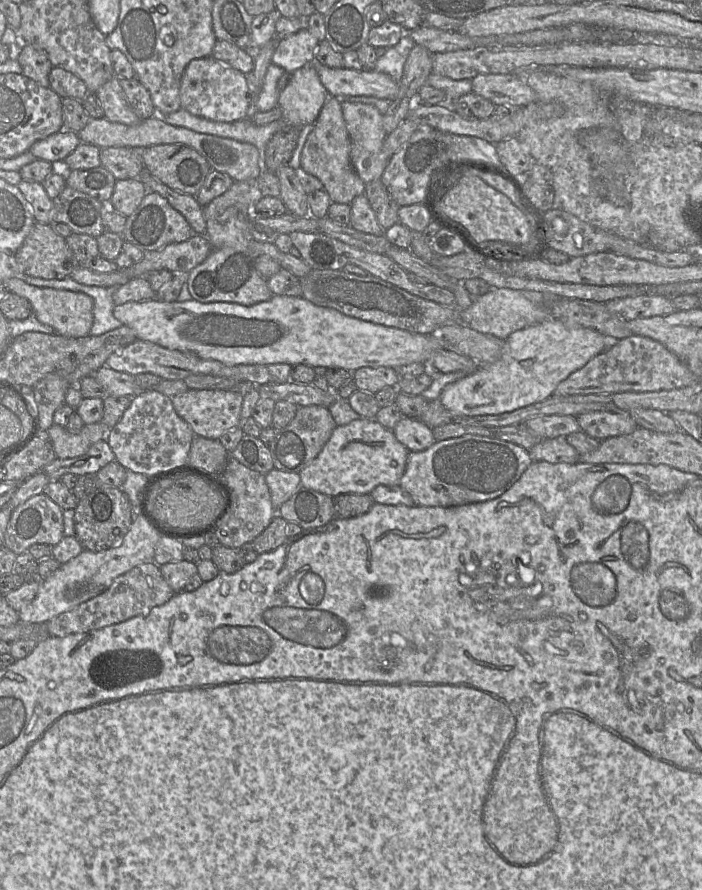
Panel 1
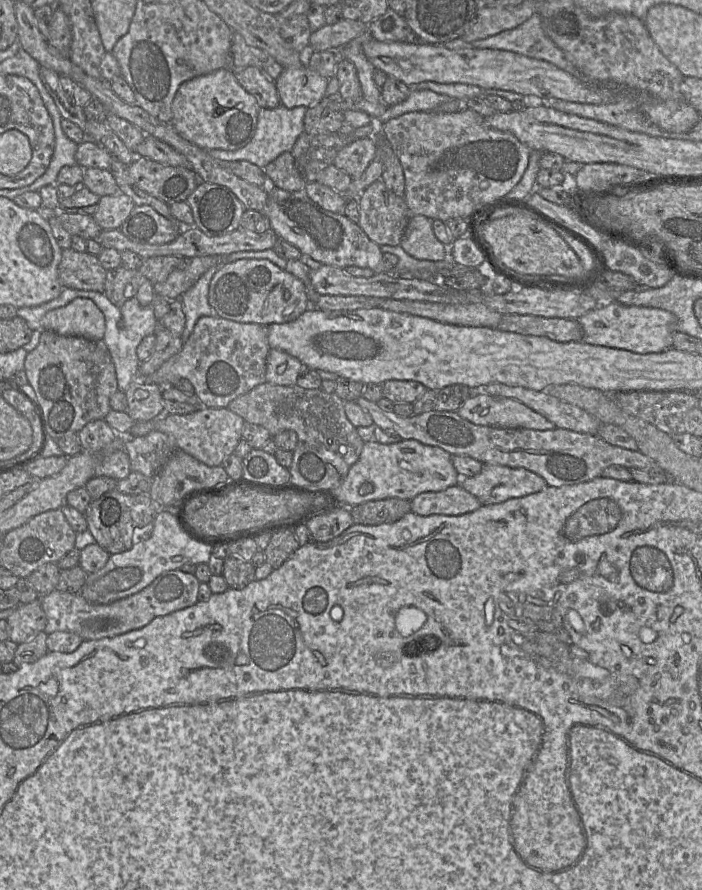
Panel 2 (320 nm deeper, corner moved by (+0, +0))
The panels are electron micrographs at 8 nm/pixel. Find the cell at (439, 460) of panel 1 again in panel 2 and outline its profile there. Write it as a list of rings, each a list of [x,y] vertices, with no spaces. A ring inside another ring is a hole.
[[[483,464],[479,474],[461,477],[458,485],[476,496],[482,505],[524,497],[548,486],[541,476],[530,470],[494,464]]]

